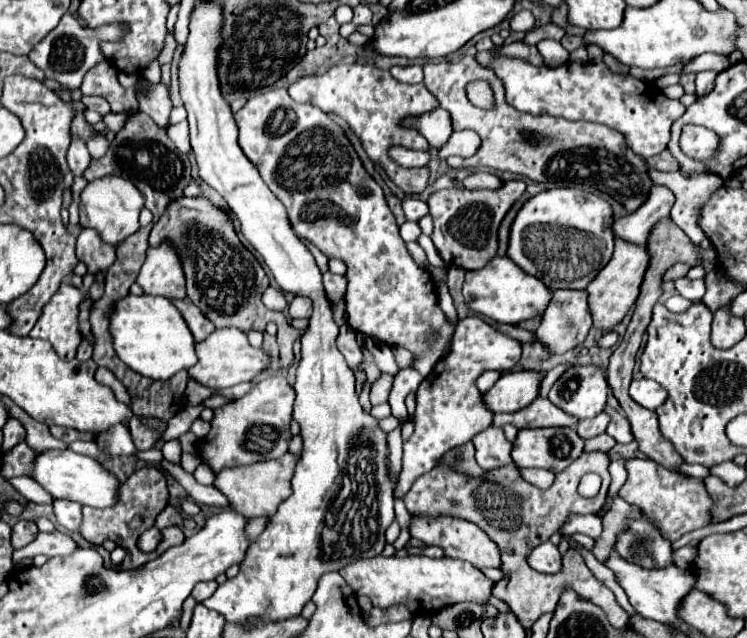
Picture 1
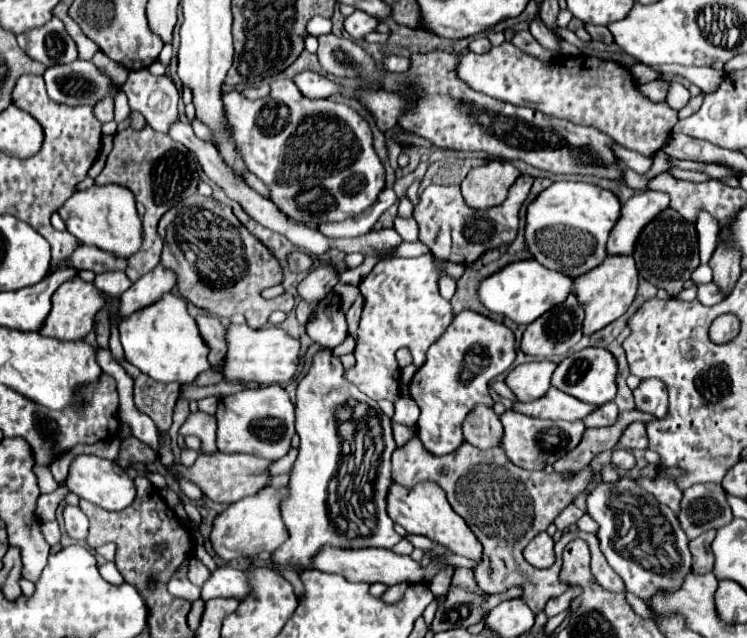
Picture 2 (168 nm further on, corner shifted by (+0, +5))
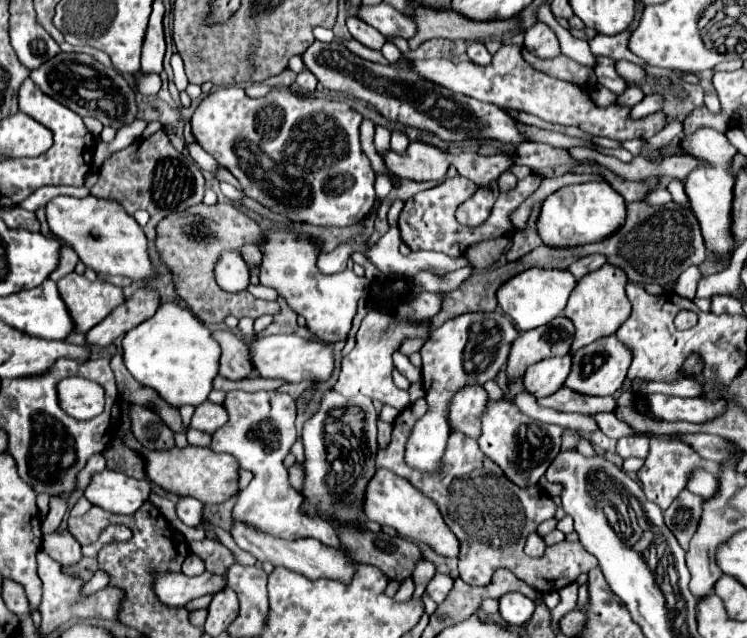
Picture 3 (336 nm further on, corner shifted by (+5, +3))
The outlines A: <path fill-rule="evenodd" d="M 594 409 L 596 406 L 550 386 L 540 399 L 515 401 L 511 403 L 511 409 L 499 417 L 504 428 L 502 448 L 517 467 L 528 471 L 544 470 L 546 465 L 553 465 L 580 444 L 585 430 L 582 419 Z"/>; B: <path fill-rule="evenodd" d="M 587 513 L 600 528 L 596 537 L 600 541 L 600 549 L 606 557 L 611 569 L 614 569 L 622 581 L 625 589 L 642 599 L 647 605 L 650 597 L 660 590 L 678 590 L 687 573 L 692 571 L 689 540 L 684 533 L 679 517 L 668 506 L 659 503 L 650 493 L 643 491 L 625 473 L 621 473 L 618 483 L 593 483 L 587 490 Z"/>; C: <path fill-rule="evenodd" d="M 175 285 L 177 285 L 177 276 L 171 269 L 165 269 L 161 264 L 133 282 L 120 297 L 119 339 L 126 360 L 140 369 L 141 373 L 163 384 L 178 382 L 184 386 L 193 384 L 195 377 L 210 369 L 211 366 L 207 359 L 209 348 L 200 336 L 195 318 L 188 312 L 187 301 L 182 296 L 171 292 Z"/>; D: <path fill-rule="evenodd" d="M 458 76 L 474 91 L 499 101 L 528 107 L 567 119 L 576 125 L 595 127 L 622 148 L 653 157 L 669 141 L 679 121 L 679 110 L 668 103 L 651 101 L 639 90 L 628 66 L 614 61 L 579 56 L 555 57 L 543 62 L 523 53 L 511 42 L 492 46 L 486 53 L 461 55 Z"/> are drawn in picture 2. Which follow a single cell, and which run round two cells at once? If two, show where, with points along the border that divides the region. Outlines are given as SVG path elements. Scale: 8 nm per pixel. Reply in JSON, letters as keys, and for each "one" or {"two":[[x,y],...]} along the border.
{"A":{"two":[[510,410],[537,418],[563,419],[567,421],[581,420]]},"B":"one","C":{"two":[[170,292],[164,292],[153,302],[120,318]]},"D":"one"}

